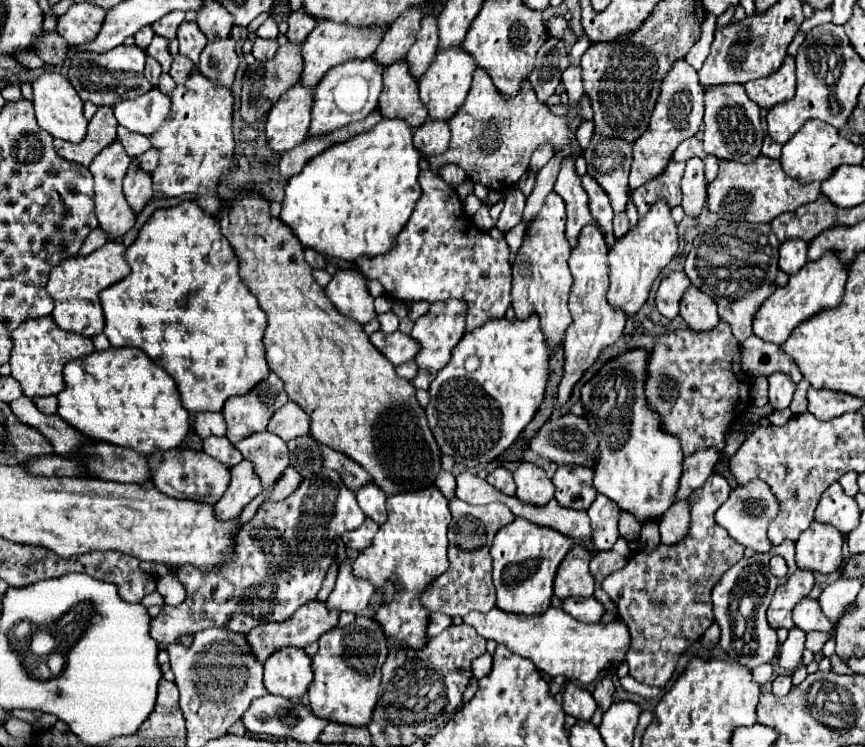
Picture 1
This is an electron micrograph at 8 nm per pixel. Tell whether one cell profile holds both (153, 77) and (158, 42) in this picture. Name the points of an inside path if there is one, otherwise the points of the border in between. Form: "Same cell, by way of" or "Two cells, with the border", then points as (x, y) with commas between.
Two cells, with the border (146, 57), (151, 57), (157, 60), (158, 65), (161, 65), (162, 73)

